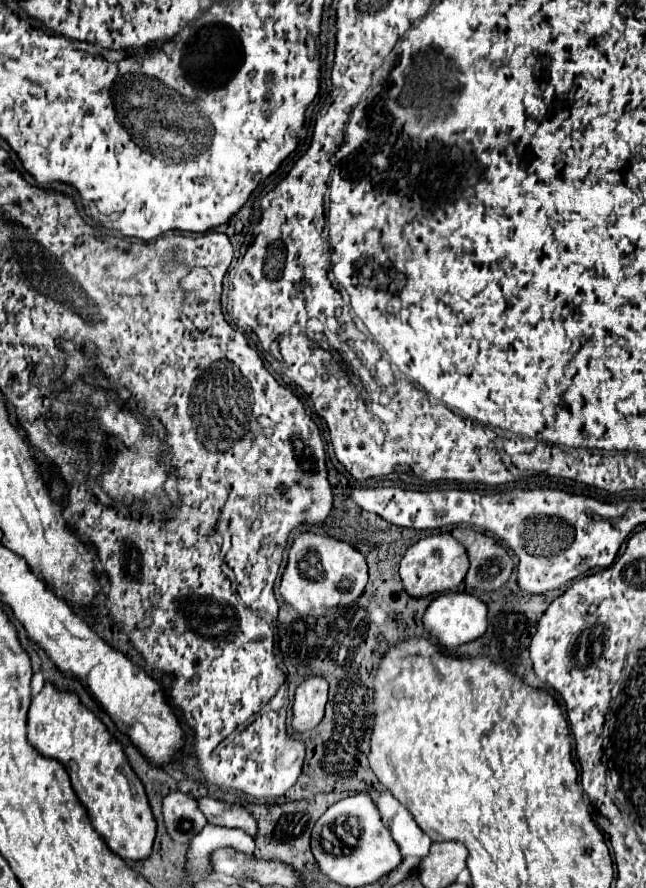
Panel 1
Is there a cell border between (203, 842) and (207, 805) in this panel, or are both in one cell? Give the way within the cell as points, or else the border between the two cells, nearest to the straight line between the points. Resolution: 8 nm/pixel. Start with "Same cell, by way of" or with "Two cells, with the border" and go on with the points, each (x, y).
Two cells, with the border (208, 823), (217, 826), (224, 826), (227, 828), (238, 828), (244, 830), (247, 834), (249, 834), (249, 836), (255, 837)

